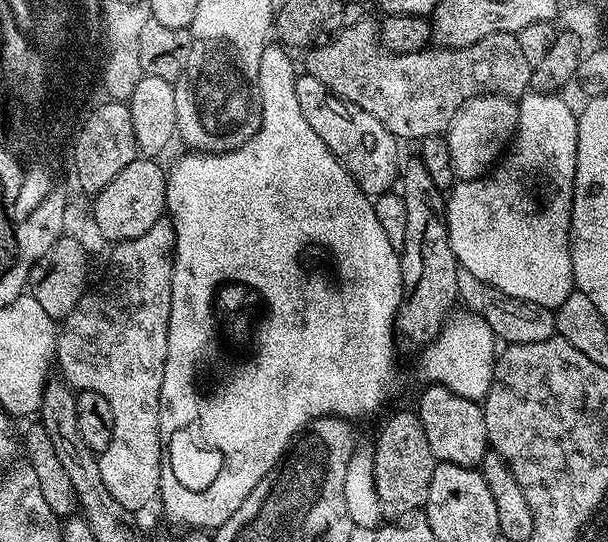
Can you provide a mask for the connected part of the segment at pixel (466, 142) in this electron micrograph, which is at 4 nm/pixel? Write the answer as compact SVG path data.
M477 96L475 100L469 100L458 111L444 136L455 177L464 181L476 180L487 175L503 155L507 145L513 141L517 131L518 106L511 97Z

